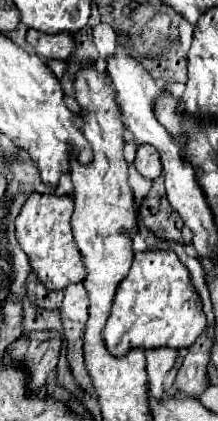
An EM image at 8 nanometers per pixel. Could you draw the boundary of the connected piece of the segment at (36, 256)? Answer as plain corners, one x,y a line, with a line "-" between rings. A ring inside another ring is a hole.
34,192
22,206
16,218
16,238
20,248
28,254
30,266
36,272
38,280
48,290
62,290
72,282
82,282
86,276
86,268
82,264
82,254
74,242
70,230
70,216
74,196
72,194
38,194

